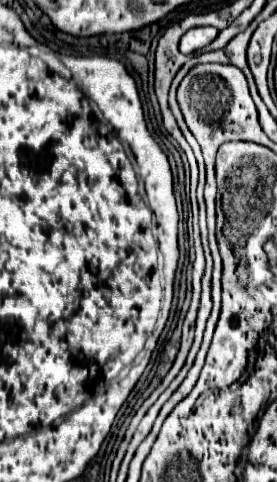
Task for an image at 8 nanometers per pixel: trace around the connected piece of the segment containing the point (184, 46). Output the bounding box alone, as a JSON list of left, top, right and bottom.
[180,26,218,54]

